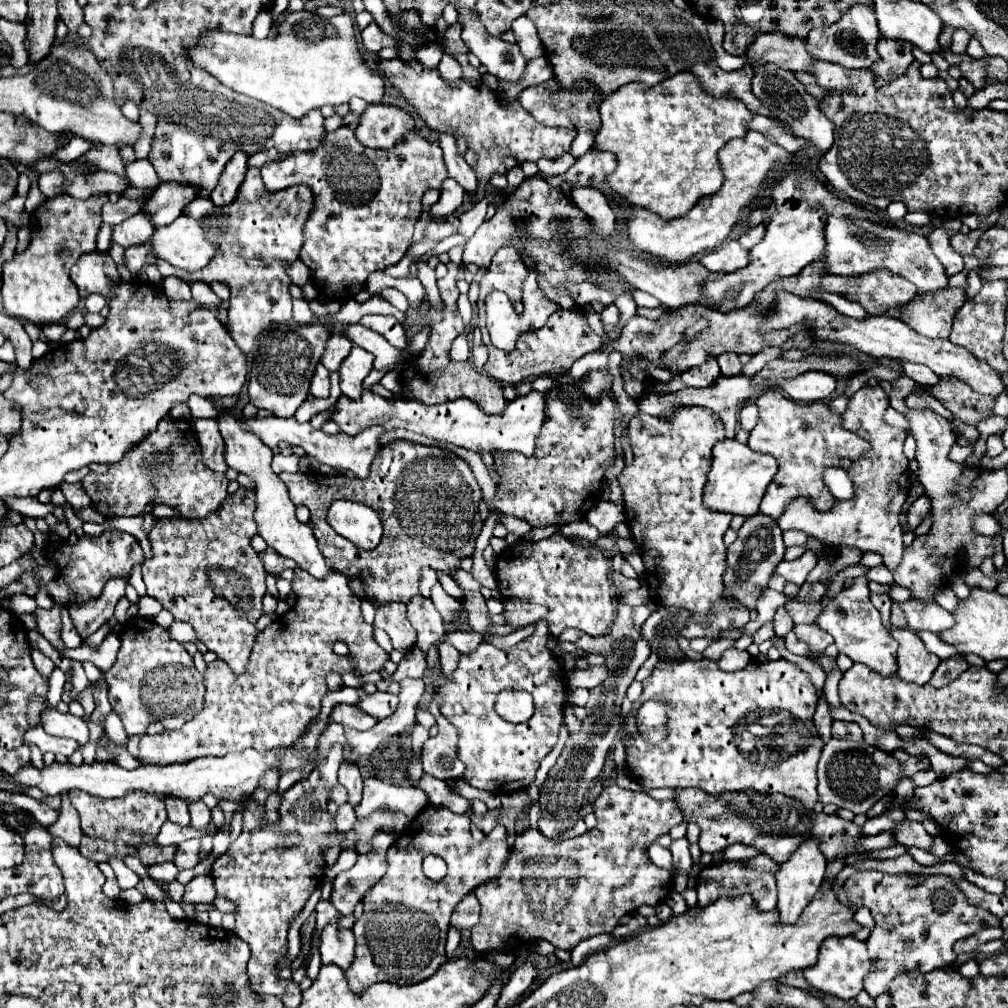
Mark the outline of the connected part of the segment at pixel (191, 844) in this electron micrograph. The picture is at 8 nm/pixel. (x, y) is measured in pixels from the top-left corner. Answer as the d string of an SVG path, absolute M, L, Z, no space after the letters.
M192 838L192 840L186 840L182 844L178 844L178 852L176 852L176 858L174 858L174 864L184 870L184 868L194 868L200 860L200 840L198 838Z

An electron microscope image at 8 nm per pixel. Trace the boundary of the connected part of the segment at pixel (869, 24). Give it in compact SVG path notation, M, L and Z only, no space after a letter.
M866 4L850 6L838 22L828 28L814 28L808 34L808 52L818 60L828 60L842 64L850 70L868 68L876 56L876 42L878 42L878 22L874 18L874 10Z

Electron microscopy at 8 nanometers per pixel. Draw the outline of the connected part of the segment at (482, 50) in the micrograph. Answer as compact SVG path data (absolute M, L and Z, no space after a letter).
M454 4L458 10L458 22L462 24L462 40L468 50L502 82L520 82L526 70L526 58L522 56L518 44L504 42L492 36L480 14L476 10L464 8L462 4Z

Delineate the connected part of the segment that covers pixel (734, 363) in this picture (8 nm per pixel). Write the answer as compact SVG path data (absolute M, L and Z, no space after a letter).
M728 352L728 354L718 356L718 364L720 364L720 374L724 376L738 376L742 372L742 364L736 354Z

